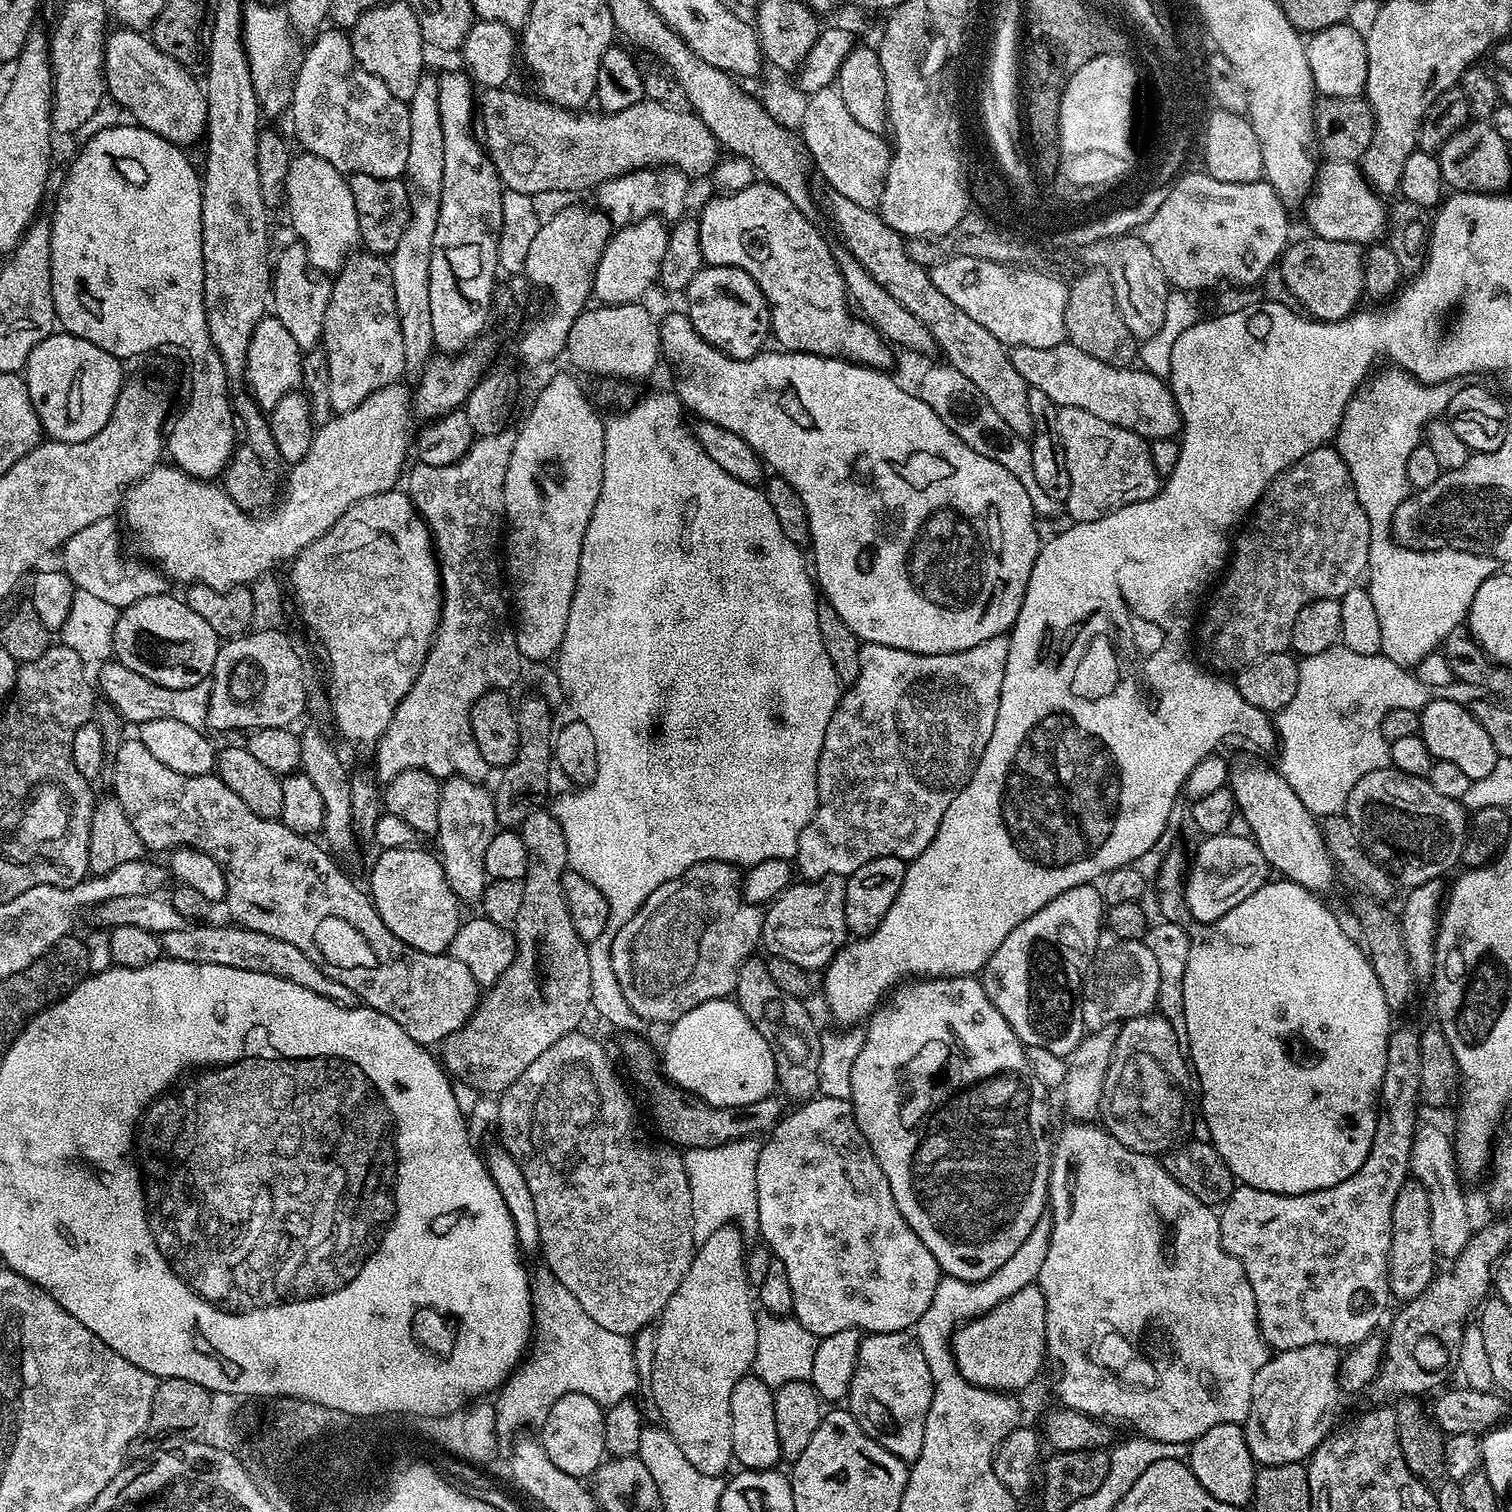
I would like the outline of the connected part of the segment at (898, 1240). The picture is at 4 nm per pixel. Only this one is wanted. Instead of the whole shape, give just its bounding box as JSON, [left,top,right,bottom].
[756,1095,942,1338]

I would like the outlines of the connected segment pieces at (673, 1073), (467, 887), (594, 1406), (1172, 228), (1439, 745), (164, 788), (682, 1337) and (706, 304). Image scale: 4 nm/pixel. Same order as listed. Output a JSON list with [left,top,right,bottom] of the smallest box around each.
[[662,999,777,1108],[435,776,498,902],[538,1394,606,1478],[1142,172,1290,294],[1419,700,1497,782],[112,738,482,1046],[652,1224,758,1477],[686,266,770,360]]

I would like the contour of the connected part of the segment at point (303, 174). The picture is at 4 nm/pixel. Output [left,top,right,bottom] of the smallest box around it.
[284,151,361,274]

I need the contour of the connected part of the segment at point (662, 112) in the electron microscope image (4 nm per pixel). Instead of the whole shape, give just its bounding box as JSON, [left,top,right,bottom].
[478,86,718,198]

